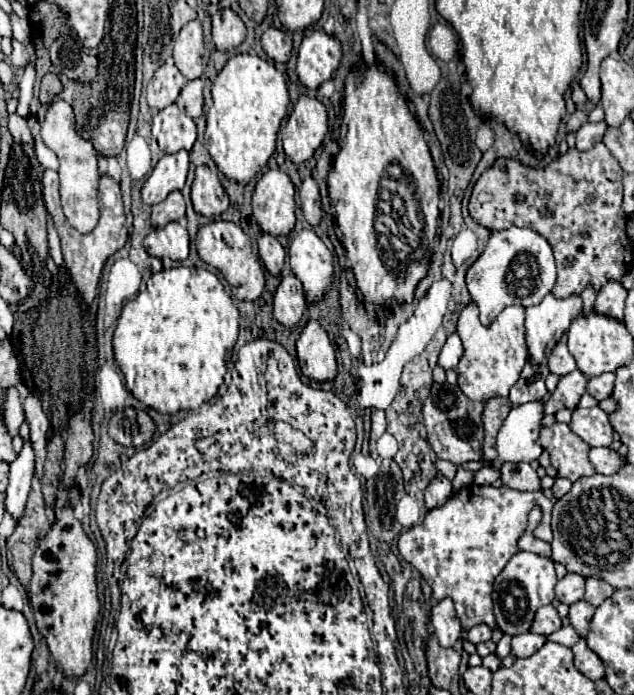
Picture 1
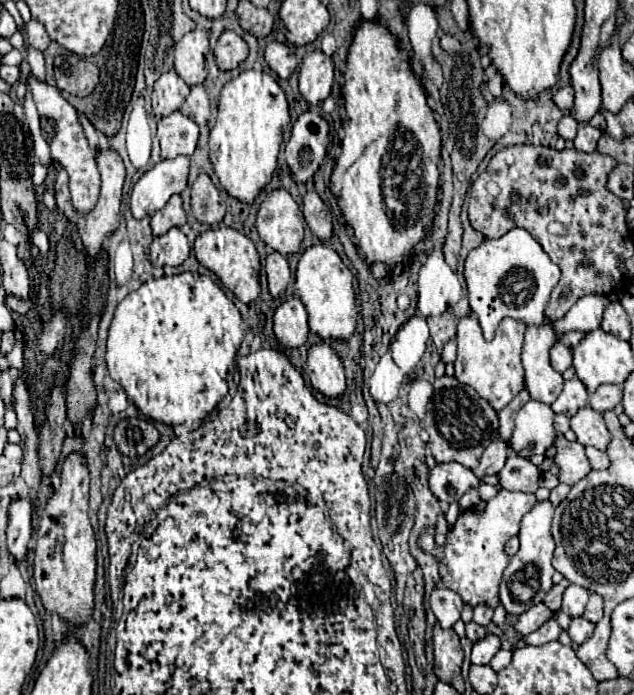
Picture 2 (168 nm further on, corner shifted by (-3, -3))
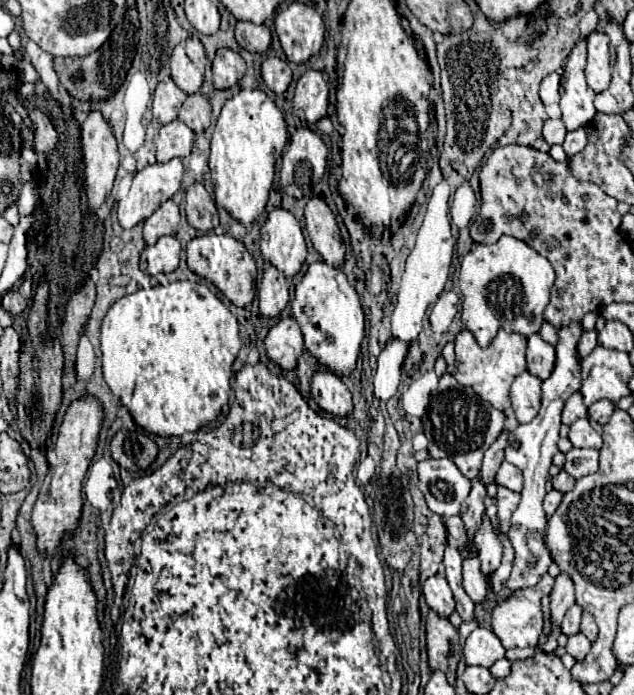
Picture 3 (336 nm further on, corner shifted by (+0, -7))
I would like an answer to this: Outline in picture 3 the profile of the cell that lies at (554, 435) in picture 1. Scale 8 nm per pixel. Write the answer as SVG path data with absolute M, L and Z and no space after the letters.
M561 471L561 473L559 473L557 477L553 477L551 481L553 481L553 489L557 489L559 493L567 493L567 491L571 491L571 489L575 487L575 479L569 477L565 471Z

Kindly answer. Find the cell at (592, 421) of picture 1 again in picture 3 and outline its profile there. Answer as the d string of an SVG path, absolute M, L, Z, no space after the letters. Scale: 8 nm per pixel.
M587 417L577 419L571 427L569 427L569 441L573 443L573 447L593 447L593 449L601 449L603 439L597 433L597 429L589 423Z

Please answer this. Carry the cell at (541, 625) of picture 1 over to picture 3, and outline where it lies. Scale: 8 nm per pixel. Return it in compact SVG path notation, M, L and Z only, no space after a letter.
M545 573L541 581L527 589L517 589L507 599L503 599L491 613L491 629L501 639L505 649L511 647L535 647L539 635L543 633L543 611L541 611L541 597L547 595L553 587L553 577Z

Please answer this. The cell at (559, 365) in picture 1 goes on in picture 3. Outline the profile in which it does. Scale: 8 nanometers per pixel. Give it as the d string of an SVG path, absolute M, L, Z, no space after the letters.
M539 333L527 339L527 371L539 379L547 379L555 365L555 349L541 339Z

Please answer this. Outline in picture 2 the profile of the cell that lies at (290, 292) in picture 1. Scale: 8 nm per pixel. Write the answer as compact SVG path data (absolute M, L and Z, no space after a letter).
M290 295L274 313L274 333L284 347L300 347L306 343L308 331L306 309L298 295Z

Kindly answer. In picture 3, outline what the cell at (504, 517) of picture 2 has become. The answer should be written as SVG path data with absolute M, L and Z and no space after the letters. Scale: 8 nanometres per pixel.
M497 485L497 517L499 517L499 525L503 529L503 533L509 531L511 525L511 515L519 505L519 493L509 491L503 485Z

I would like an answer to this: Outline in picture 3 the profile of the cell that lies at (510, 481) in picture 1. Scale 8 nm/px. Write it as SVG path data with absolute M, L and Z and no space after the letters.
M503 461L495 475L495 483L519 493L523 489L523 473L519 473L519 469L515 469L515 465L511 465L509 461Z

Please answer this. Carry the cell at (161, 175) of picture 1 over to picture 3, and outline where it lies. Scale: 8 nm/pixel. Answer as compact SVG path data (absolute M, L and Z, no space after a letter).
M177 157L171 159L169 163L155 163L155 165L147 165L145 169L137 171L133 175L133 183L131 183L129 195L119 199L119 203L117 203L119 225L123 229L131 229L139 221L145 221L155 209L159 209L159 205L163 201L171 199L181 189L181 177L183 177L183 165L181 165L181 159L177 159Z

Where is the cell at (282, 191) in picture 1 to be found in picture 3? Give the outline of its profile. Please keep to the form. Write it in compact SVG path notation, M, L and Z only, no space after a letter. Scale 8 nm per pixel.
M285 209L269 213L261 227L263 259L277 267L285 277L295 277L307 257L307 245L299 221Z

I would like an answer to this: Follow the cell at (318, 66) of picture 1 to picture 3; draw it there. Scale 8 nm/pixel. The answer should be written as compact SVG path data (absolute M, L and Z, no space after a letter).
M309 69L299 81L297 81L297 89L295 89L295 99L293 99L293 113L313 125L319 119L323 119L327 115L327 81L323 77L321 71L313 71Z

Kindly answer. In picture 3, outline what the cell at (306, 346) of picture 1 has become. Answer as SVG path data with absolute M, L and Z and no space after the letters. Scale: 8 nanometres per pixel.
M321 369L313 375L311 395L323 411L335 417L349 417L353 413L353 399L349 389L335 373L327 369Z

